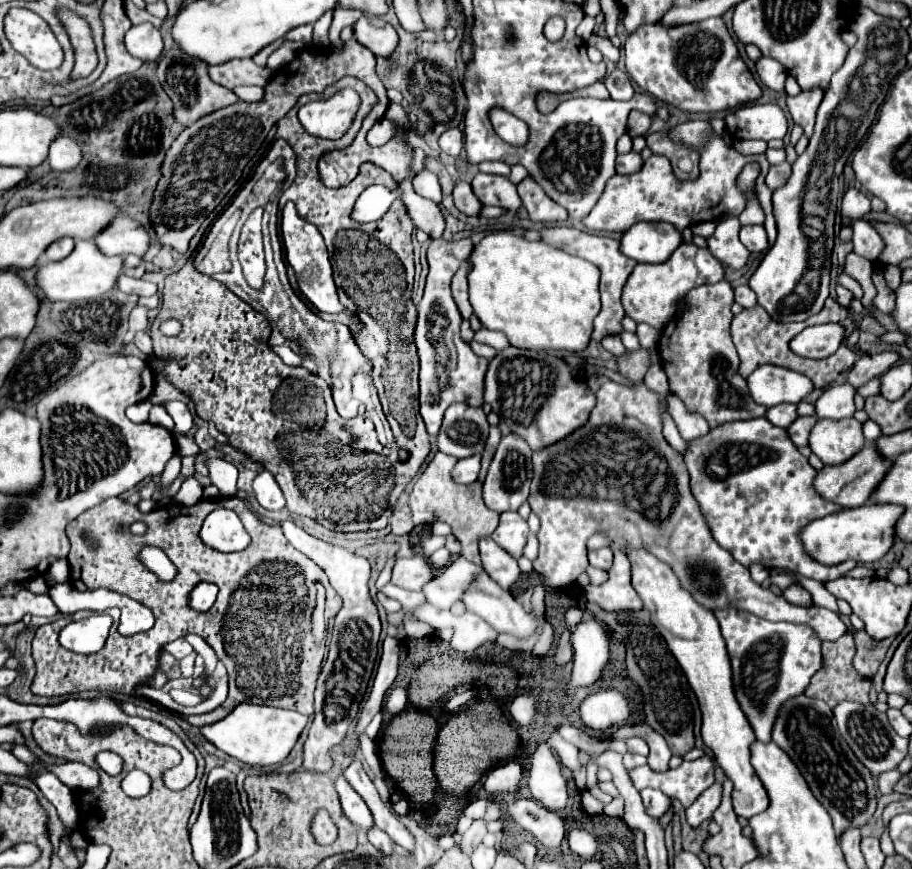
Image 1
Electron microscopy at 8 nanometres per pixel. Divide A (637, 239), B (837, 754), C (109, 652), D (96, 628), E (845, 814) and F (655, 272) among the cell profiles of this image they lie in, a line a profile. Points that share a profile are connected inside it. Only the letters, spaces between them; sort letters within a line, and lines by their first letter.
A
B E
C
D
F

